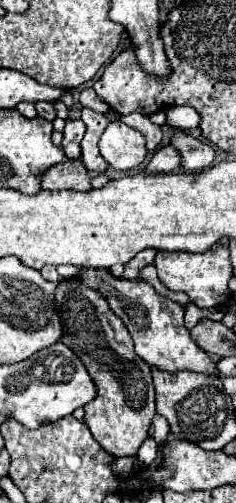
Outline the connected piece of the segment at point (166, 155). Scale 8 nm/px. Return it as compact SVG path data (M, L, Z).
M163 146L163 148L159 148L159 150L151 156L151 160L149 160L149 164L147 164L147 172L149 172L149 174L173 172L173 170L179 168L179 164L181 164L181 156L179 156L177 148L173 148L173 146Z

